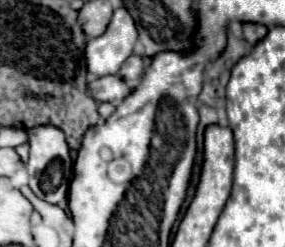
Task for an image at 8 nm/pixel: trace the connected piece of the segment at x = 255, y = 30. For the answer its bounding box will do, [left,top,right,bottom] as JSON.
[243,24,267,44]

